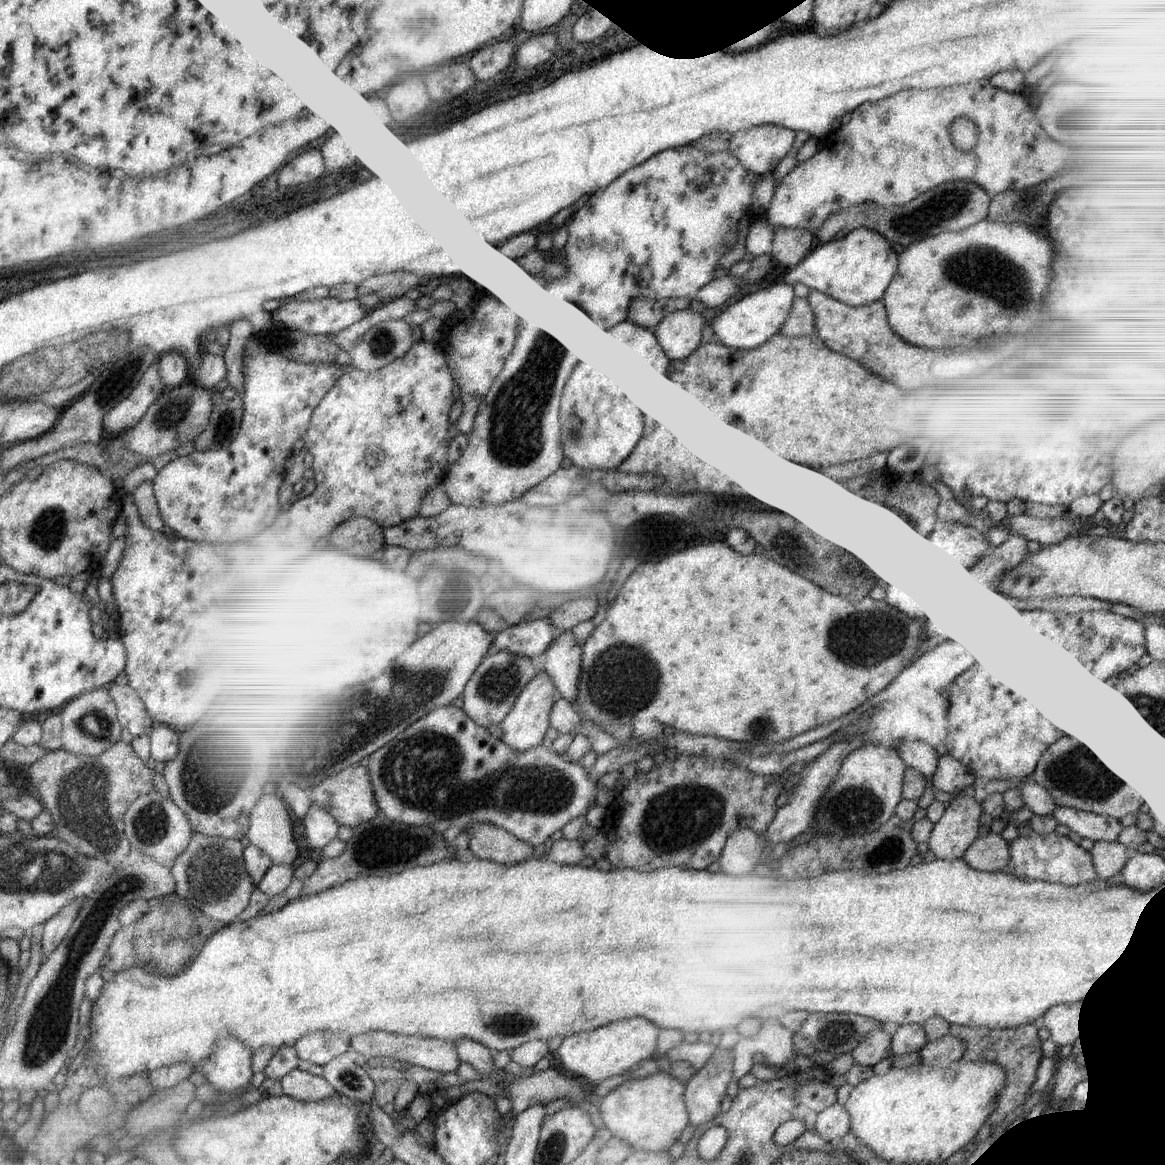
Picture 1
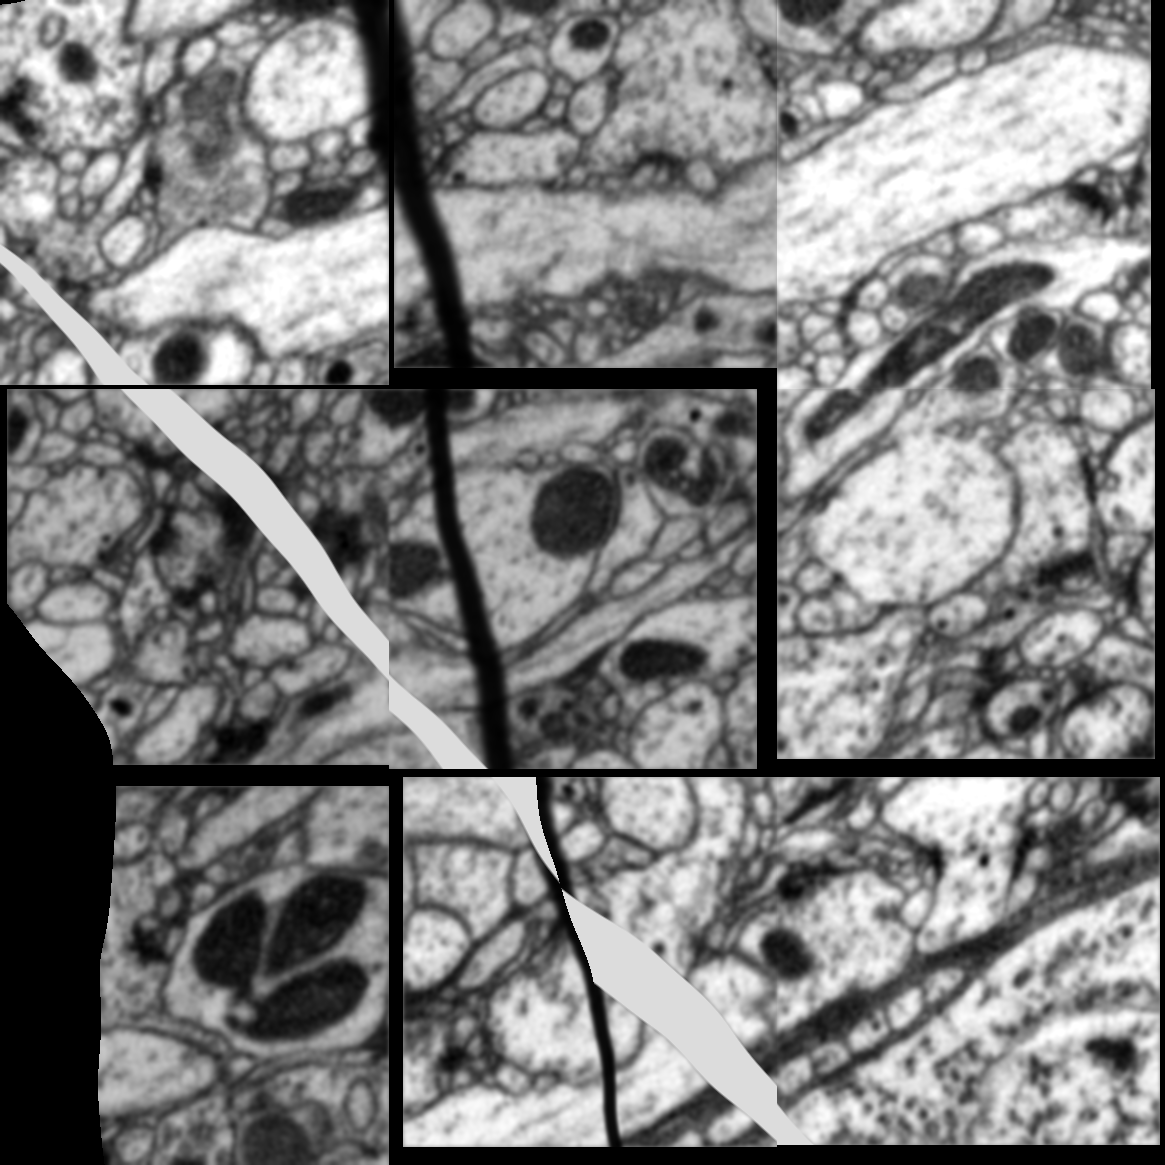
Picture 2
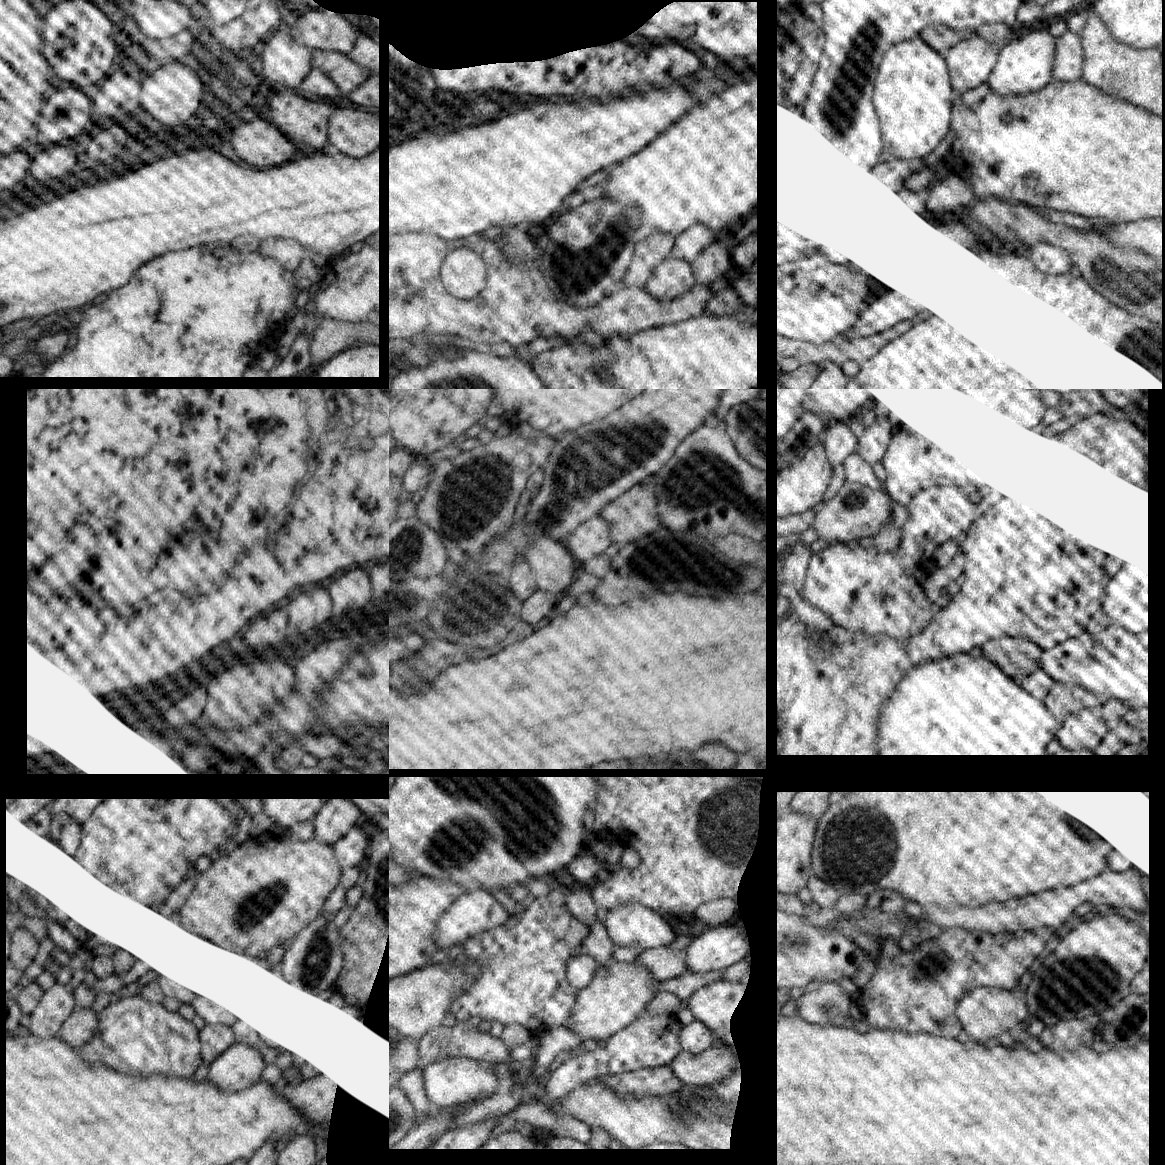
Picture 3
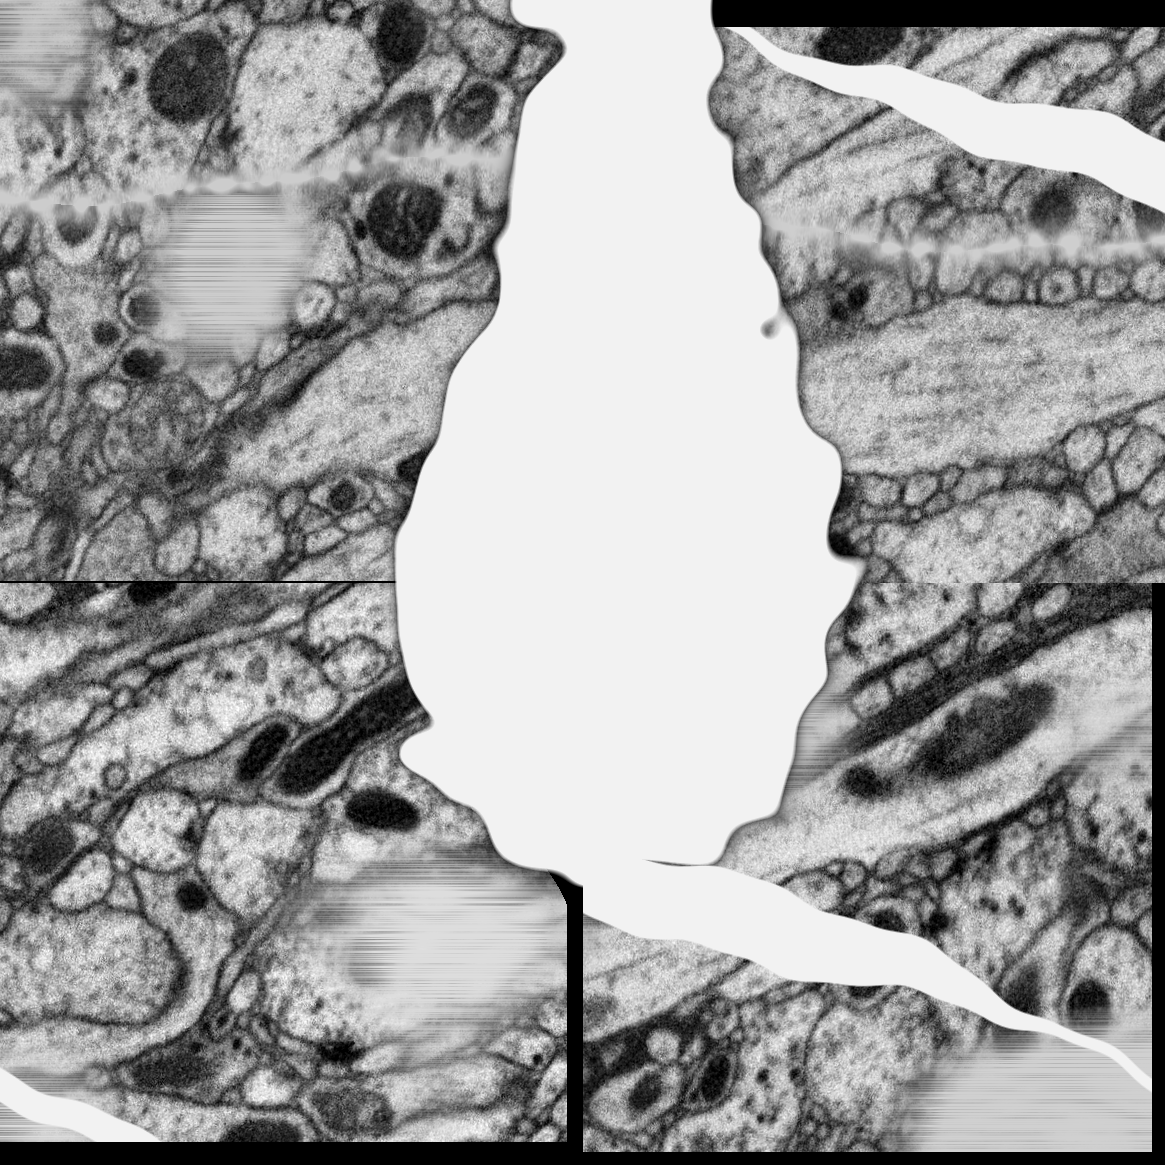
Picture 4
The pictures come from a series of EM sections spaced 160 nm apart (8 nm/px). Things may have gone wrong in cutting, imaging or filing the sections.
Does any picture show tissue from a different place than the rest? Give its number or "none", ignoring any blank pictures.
none

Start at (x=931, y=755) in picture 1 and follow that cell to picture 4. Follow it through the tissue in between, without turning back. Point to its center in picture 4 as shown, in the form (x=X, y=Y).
(x=904, y=216)

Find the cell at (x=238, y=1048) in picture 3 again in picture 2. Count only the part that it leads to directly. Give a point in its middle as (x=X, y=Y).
(x=62, y=380)

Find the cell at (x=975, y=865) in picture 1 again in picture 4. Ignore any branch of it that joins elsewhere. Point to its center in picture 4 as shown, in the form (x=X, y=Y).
(x=1007, y=288)

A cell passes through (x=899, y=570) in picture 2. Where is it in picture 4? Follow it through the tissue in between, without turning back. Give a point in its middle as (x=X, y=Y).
(x=303, y=85)

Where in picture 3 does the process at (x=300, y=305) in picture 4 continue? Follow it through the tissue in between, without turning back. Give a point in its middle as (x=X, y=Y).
(x=591, y=539)

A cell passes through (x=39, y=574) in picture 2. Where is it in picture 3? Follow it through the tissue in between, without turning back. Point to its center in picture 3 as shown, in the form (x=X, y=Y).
(x=336, y=818)

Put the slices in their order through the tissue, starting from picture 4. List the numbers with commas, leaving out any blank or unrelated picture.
4, 1, 3, 2

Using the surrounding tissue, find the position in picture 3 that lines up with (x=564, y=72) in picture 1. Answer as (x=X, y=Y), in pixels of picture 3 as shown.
(x=74, y=184)

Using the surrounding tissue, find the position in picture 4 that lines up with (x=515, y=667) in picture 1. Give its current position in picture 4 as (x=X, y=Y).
(x=473, y=110)

